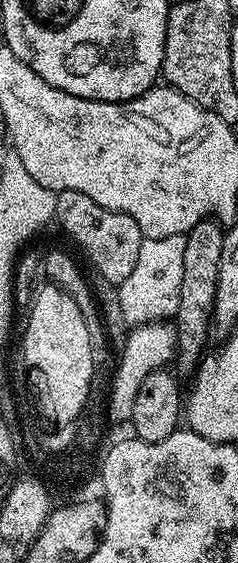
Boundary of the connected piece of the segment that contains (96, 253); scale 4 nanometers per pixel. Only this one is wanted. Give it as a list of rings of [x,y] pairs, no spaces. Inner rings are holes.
[[[67,190],[57,193],[56,223],[65,227],[65,232],[89,255],[89,260],[96,272],[107,278],[108,282],[121,285],[135,270],[135,262],[139,262],[142,235],[135,218],[122,212],[107,210],[95,202],[95,198],[87,198],[87,194],[79,194],[79,190]]]

